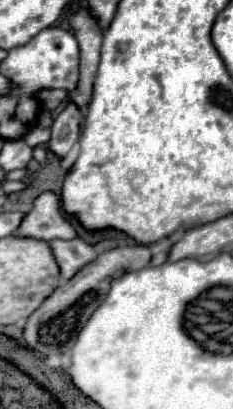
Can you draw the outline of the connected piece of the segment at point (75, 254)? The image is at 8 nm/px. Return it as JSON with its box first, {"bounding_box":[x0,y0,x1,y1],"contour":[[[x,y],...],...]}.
{"bounding_box":[50,239,98,281],"contour":[[[56,239],[50,241],[52,253],[56,253],[56,263],[60,265],[60,277],[62,281],[68,281],[74,277],[84,265],[94,261],[98,257],[98,251],[84,243],[82,239]]]}

